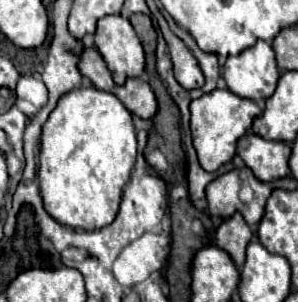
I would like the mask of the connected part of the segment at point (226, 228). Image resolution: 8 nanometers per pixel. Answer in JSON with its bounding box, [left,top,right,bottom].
[215,213,253,269]

